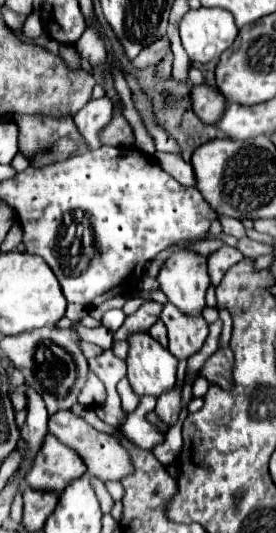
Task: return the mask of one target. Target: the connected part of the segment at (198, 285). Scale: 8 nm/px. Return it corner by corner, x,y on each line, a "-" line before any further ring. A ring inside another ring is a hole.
179,250
163,264
157,282
169,302
179,310
185,314
201,314
205,308
205,290
211,284
207,258
191,250

